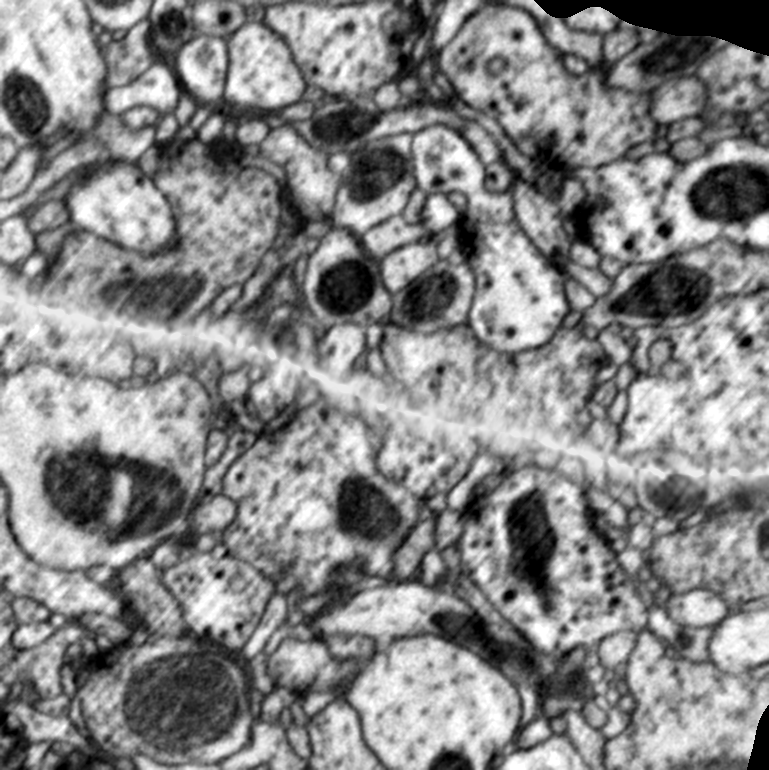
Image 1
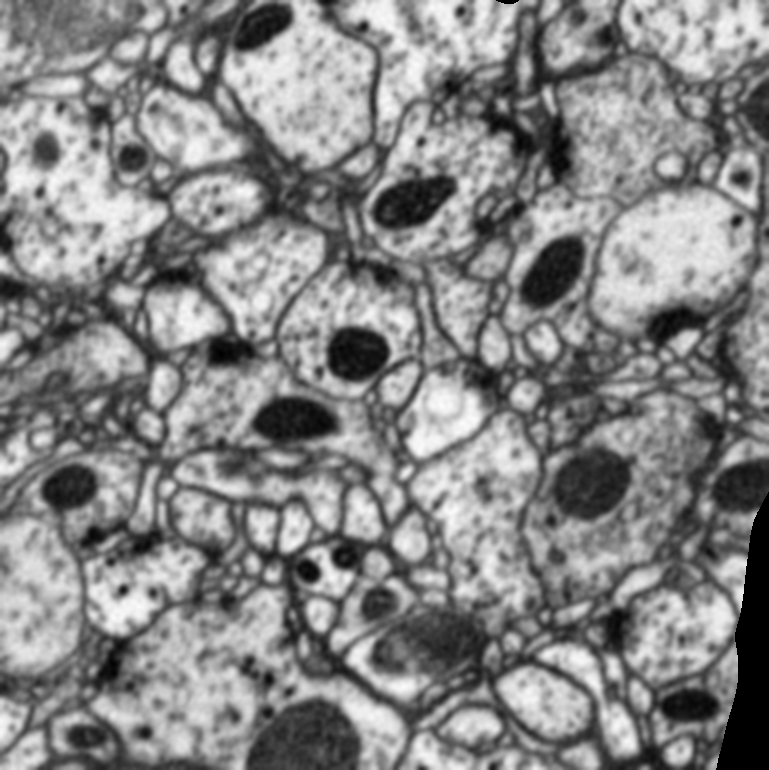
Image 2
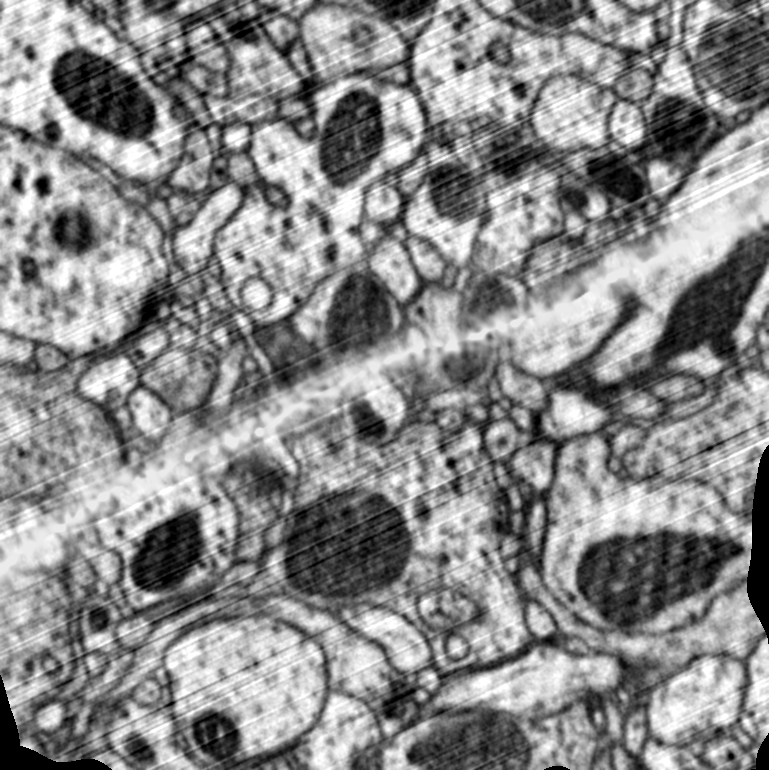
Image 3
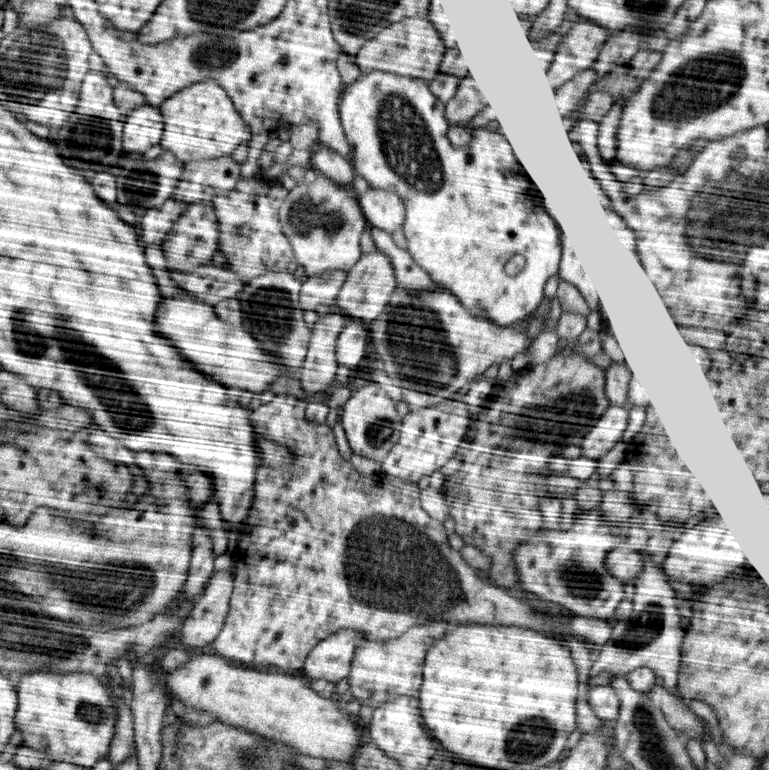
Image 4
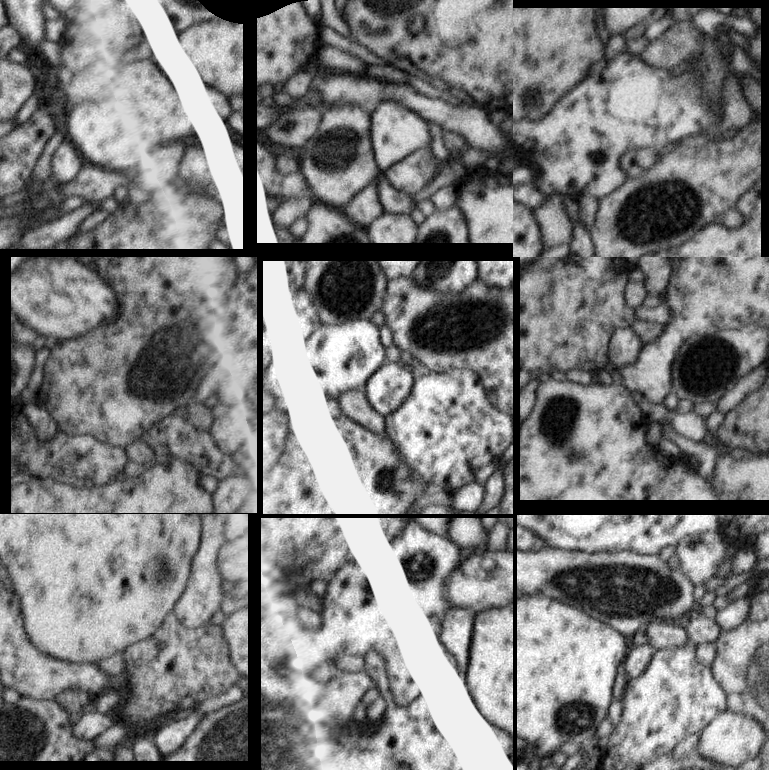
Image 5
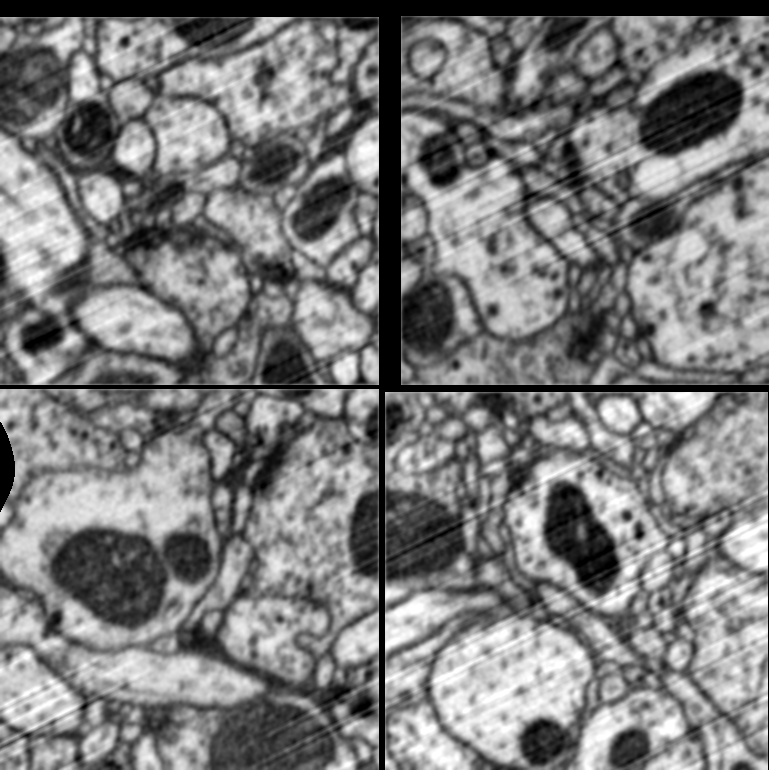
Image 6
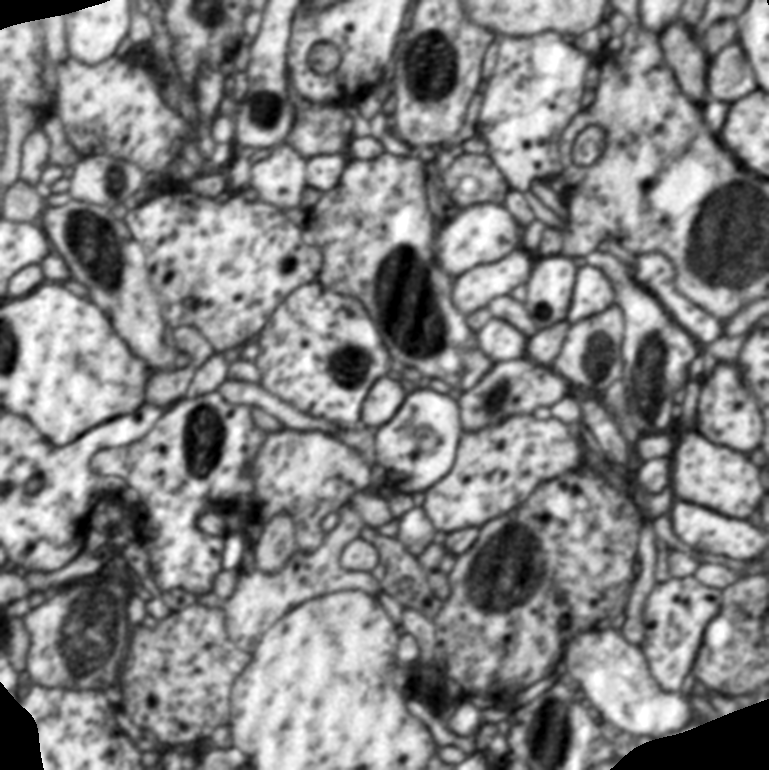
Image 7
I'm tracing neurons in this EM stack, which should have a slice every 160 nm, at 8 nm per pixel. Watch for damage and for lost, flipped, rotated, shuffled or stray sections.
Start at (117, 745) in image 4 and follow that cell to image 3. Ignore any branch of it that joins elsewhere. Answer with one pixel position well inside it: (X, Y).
(733, 624)

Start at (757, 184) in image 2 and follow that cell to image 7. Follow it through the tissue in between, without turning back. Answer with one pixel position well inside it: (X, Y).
(217, 763)

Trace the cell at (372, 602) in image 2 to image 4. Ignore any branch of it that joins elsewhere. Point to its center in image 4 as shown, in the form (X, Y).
(323, 220)

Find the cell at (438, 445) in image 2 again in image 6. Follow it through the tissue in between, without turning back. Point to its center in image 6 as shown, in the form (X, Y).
(345, 370)

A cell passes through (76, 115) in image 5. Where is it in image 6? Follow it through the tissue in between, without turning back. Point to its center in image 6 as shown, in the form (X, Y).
(134, 150)

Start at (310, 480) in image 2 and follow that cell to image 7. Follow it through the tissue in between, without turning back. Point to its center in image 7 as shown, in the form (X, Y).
(504, 307)

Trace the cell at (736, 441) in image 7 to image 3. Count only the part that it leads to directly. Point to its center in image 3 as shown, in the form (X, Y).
(449, 63)

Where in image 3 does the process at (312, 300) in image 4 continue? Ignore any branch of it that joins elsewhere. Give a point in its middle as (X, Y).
(427, 263)

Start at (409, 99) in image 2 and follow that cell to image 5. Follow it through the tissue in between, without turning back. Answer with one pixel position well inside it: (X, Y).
(370, 756)

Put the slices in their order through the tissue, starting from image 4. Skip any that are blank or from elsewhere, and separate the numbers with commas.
4, 3, 6, 1, 5, 7, 2

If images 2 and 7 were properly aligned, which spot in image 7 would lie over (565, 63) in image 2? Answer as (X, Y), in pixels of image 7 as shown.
(100, 621)

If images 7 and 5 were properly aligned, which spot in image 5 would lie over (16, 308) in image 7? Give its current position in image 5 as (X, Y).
(616, 681)

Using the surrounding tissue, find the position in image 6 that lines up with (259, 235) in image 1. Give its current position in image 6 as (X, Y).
(227, 294)

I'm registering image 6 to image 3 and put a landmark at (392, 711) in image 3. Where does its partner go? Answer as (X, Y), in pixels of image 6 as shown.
(363, 711)

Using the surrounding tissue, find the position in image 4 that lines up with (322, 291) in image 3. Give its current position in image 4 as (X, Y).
(446, 298)

